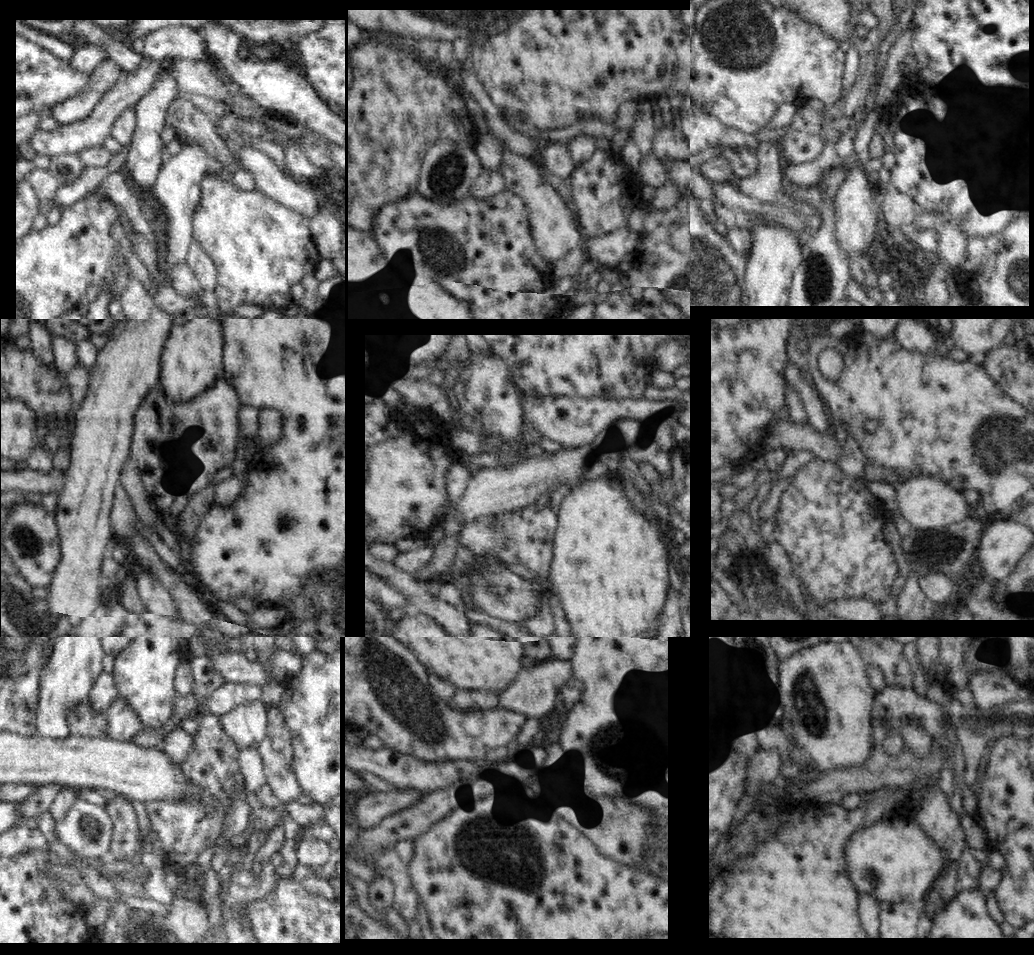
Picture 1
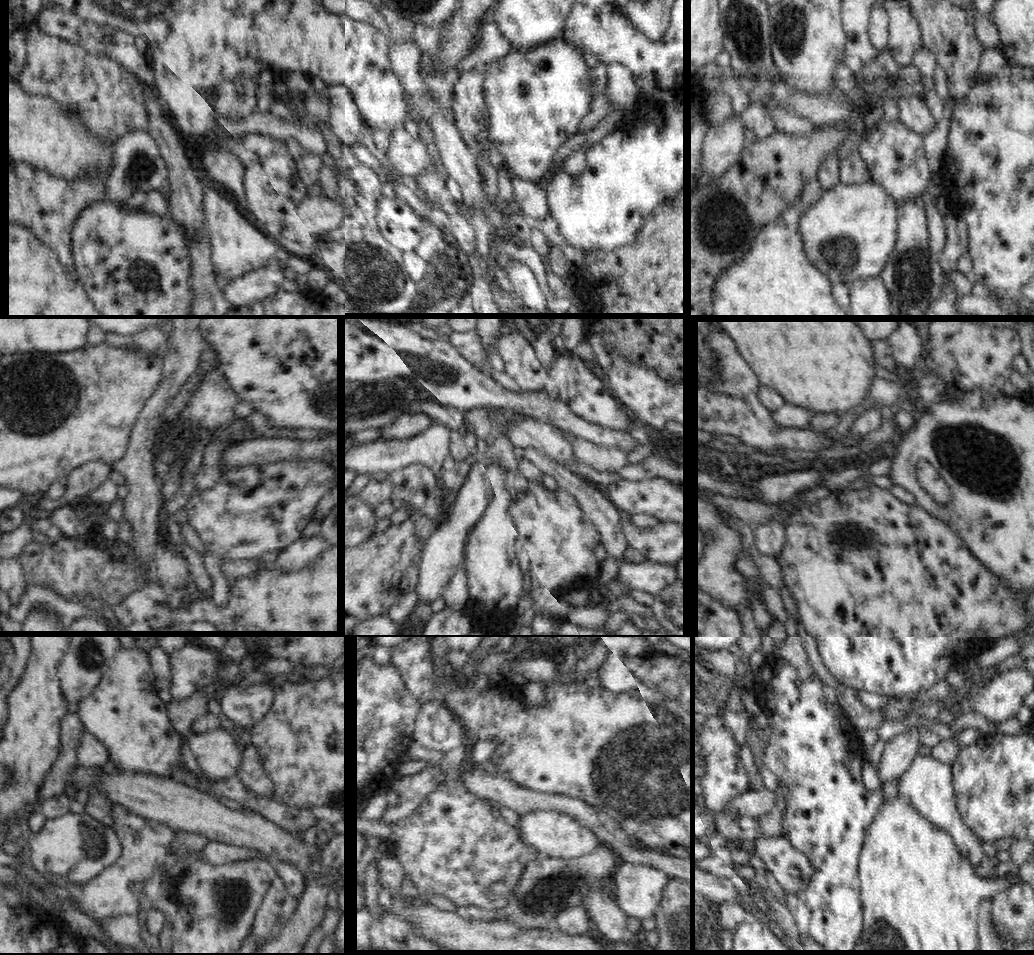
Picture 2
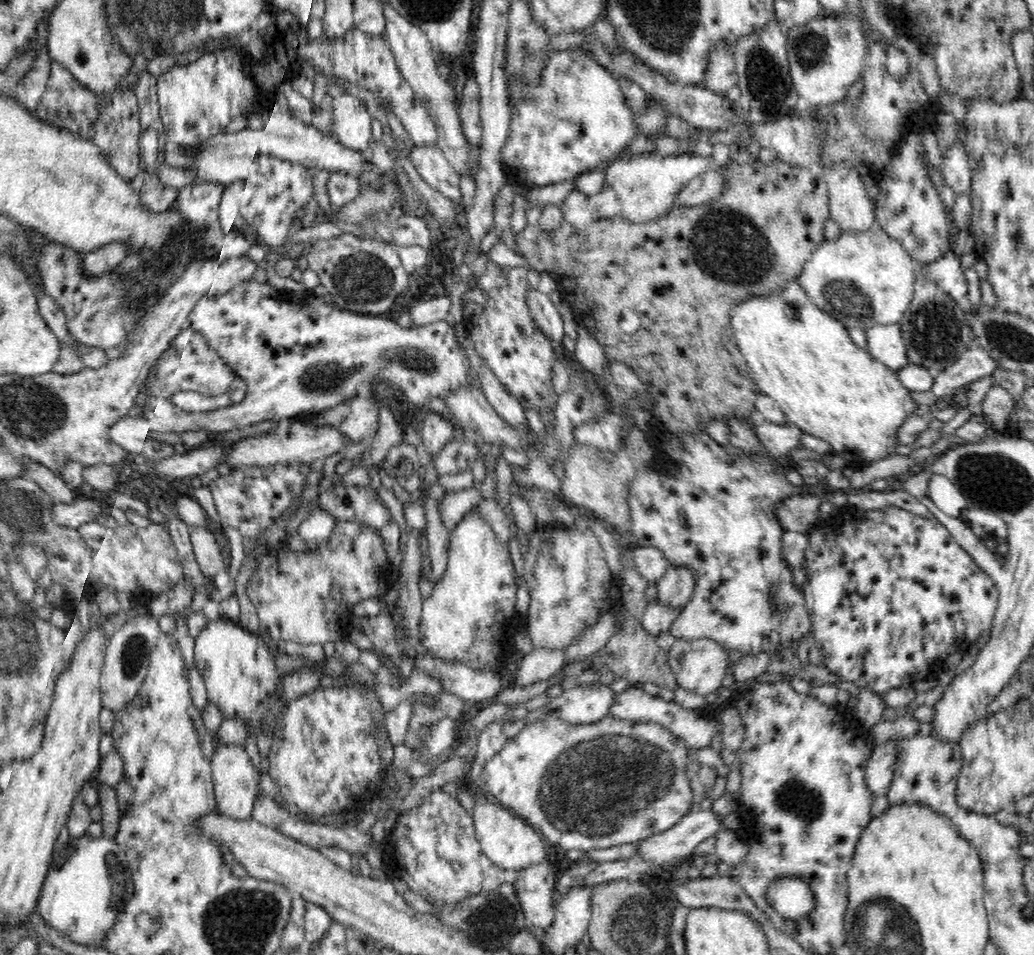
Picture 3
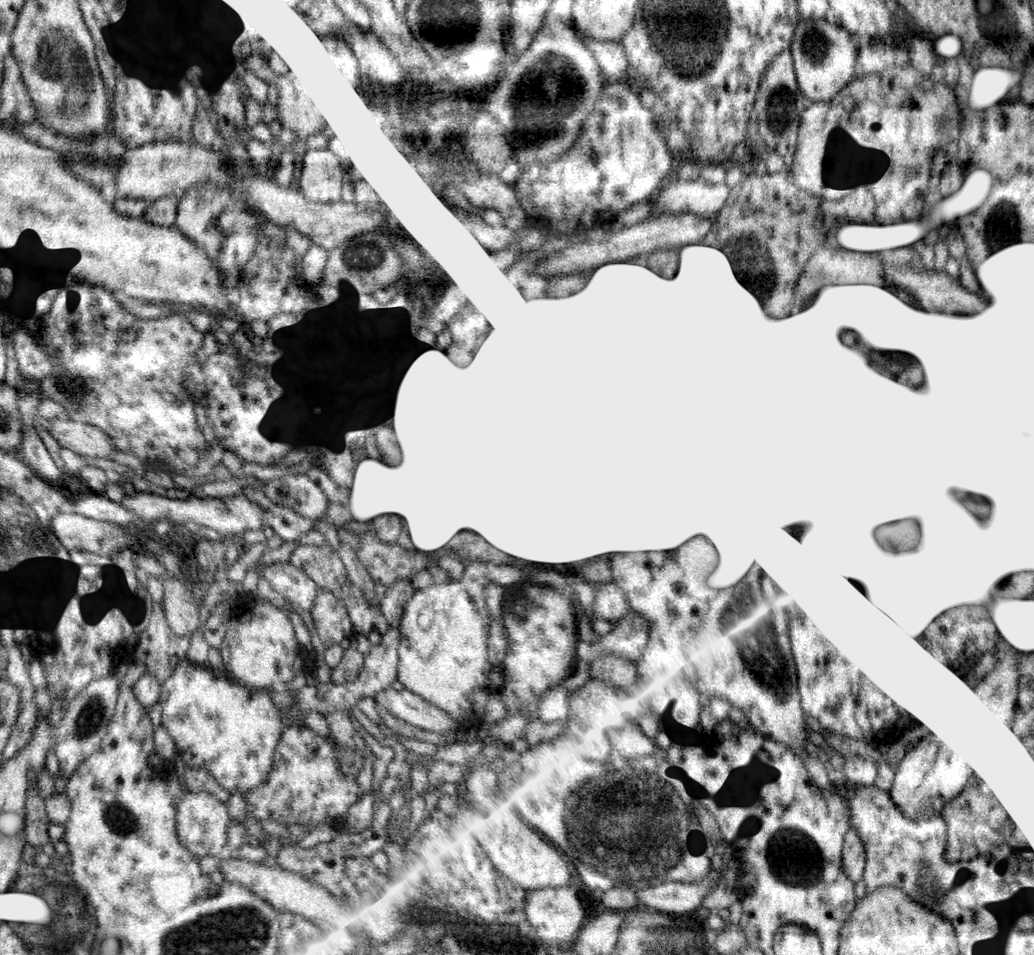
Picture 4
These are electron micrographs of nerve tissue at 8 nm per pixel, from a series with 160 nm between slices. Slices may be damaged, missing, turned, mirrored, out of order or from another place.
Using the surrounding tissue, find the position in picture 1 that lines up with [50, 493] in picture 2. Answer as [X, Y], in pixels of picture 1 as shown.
[770, 139]

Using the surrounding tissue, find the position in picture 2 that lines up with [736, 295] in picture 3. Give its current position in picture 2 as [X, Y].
[730, 291]

